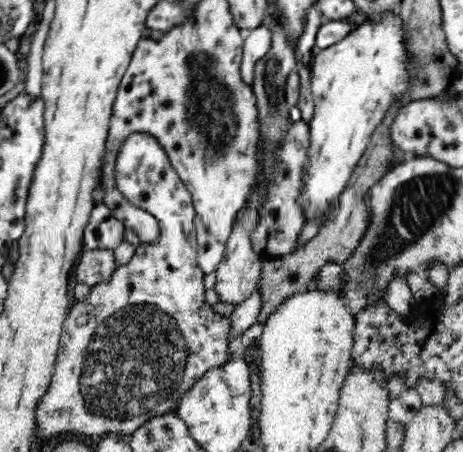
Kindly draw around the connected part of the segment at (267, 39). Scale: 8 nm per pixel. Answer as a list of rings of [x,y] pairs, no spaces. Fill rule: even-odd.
[[[265,23],[244,36],[243,59],[241,62],[241,76],[246,84],[252,84],[256,65],[265,59],[272,50],[274,39],[273,33]]]

